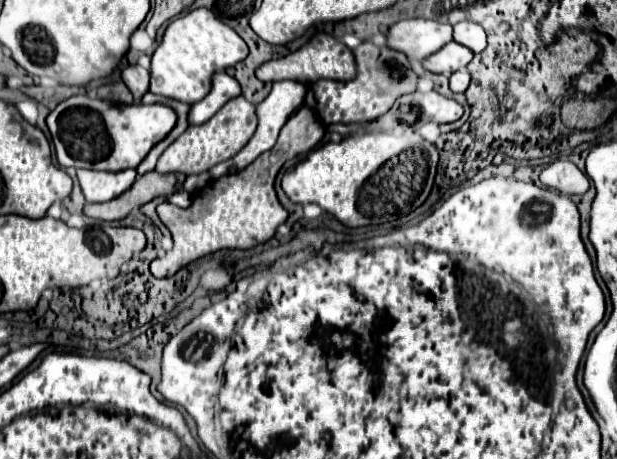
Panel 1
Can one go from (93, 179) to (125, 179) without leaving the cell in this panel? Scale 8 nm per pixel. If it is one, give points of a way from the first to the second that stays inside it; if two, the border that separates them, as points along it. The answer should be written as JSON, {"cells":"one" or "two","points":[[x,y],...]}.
{"cells":"one","points":[[116,187]]}

